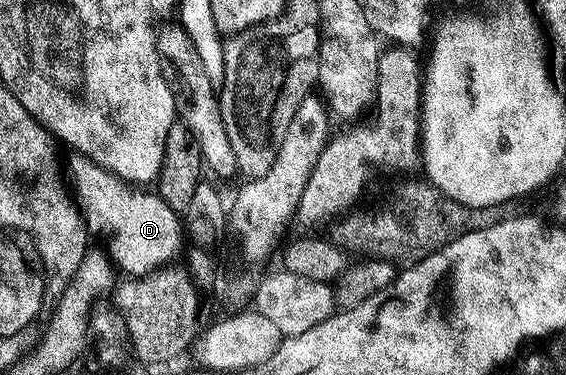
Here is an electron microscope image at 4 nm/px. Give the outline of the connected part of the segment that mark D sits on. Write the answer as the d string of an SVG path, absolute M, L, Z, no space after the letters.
M83 159L78 162L79 170L75 173L75 185L79 188L77 193L77 204L85 218L85 224L92 234L100 233L103 237L111 240L109 256L124 274L139 277L158 270L165 261L179 249L179 237L181 241L181 217L174 213L163 200L158 192L138 193L138 188L132 187L121 177L116 177L109 170L103 169L99 165L94 165L91 161Z

